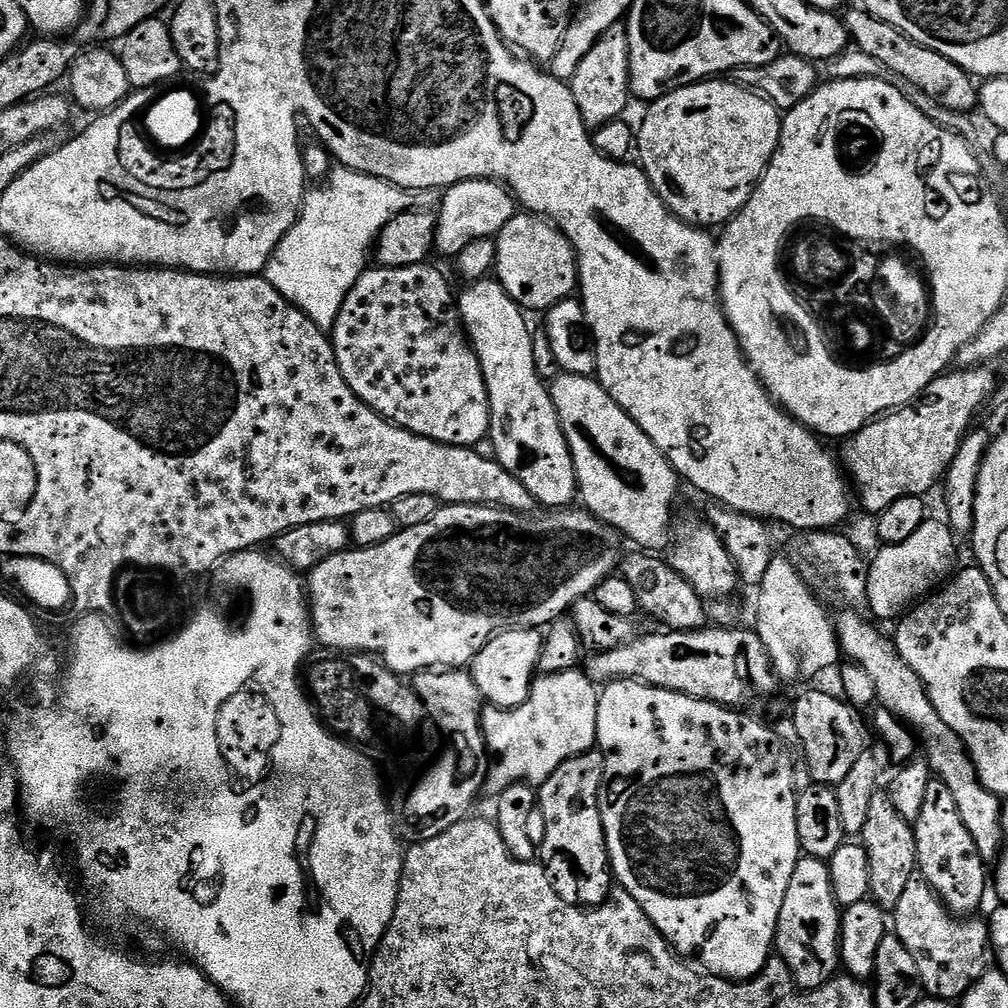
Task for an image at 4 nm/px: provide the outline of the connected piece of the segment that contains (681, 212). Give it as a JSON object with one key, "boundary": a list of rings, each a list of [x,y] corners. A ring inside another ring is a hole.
{"boundary":[[[709,78],[679,88],[651,101],[647,108],[640,128],[638,124],[634,148],[638,156],[640,152],[640,167],[664,205],[679,220],[697,228],[712,230],[715,224],[727,224],[746,206],[780,145],[781,113],[760,93],[738,86],[728,78]]]}

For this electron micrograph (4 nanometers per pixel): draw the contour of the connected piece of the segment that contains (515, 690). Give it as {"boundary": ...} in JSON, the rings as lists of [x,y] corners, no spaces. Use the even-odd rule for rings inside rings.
{"boundary":[[[513,628],[492,637],[470,665],[481,697],[497,708],[517,708],[532,691],[532,682],[538,672],[543,645],[544,636],[530,628]]]}

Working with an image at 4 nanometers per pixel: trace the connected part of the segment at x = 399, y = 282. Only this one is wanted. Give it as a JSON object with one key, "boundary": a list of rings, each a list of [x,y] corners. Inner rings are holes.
{"boundary":[[[431,263],[415,264],[405,268],[382,268],[379,266],[369,267],[358,278],[358,282],[350,290],[346,302],[342,302],[342,310],[330,330],[332,349],[336,355],[338,366],[342,370],[342,378],[358,394],[366,406],[370,406],[377,414],[383,416],[391,424],[396,424],[399,428],[421,436],[427,440],[436,440],[439,444],[453,444],[459,448],[470,448],[483,440],[489,439],[492,427],[492,407],[488,401],[488,391],[486,382],[482,374],[482,366],[478,362],[476,352],[468,342],[468,333],[464,330],[464,325],[460,323],[460,309],[457,297],[452,296],[452,288],[448,285],[448,280],[436,268],[431,268]]]}

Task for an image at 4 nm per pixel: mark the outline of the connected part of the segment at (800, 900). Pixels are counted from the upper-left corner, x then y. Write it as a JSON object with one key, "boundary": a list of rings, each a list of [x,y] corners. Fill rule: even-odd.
{"boundary":[[[804,856],[794,866],[782,914],[778,914],[775,951],[786,962],[800,990],[820,988],[837,975],[840,963],[840,917],[842,909],[834,898],[827,863]],[[837,968],[837,969],[836,969]]]}

